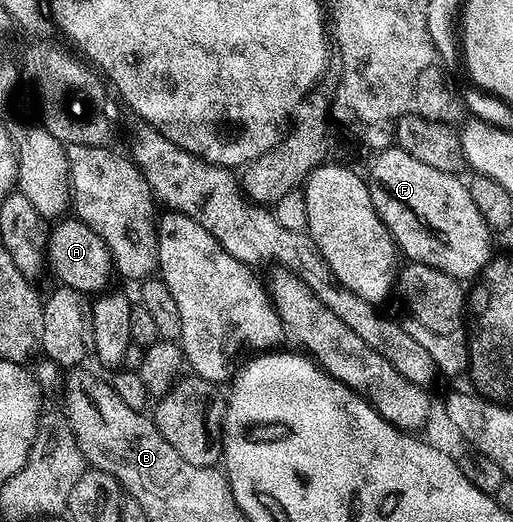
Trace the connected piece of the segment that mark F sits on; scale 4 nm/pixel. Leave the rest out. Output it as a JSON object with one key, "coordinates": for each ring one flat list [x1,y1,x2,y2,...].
{"coordinates":[[385,146,378,152,367,171,369,193,400,255,409,262,435,266,462,282,480,276,495,255,494,233,471,202,468,183,460,175,426,166,402,148]]}

